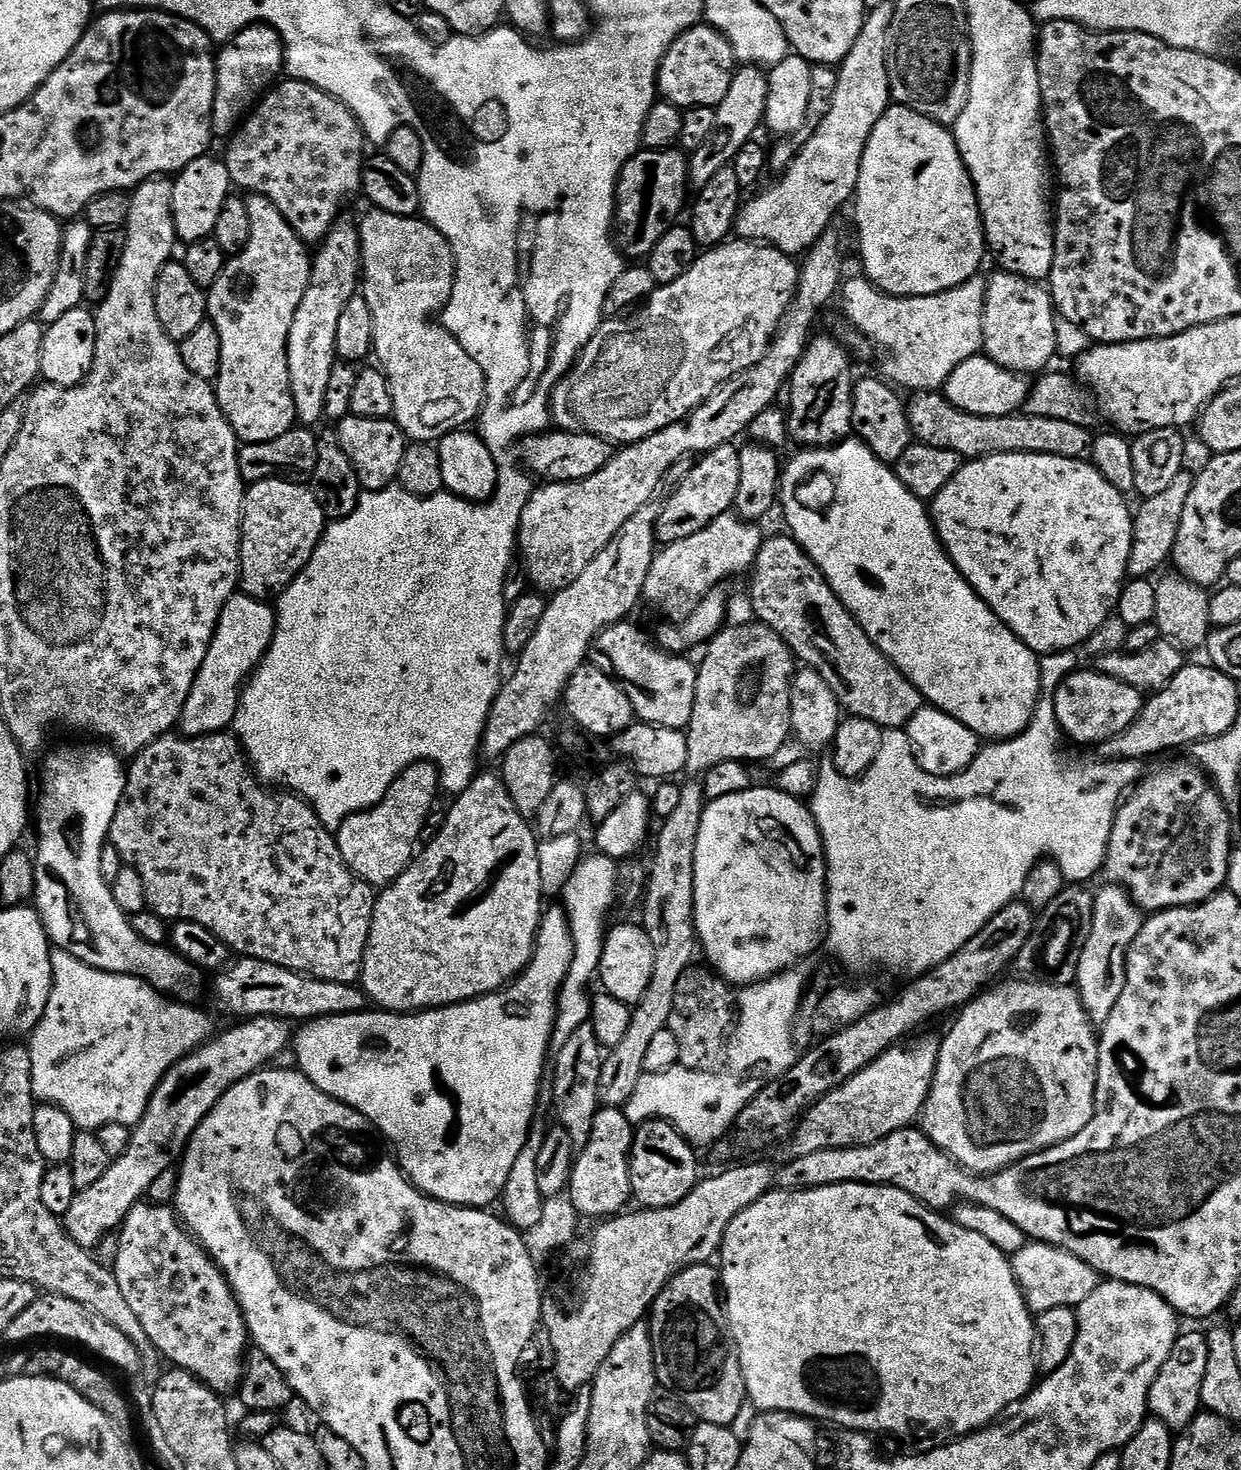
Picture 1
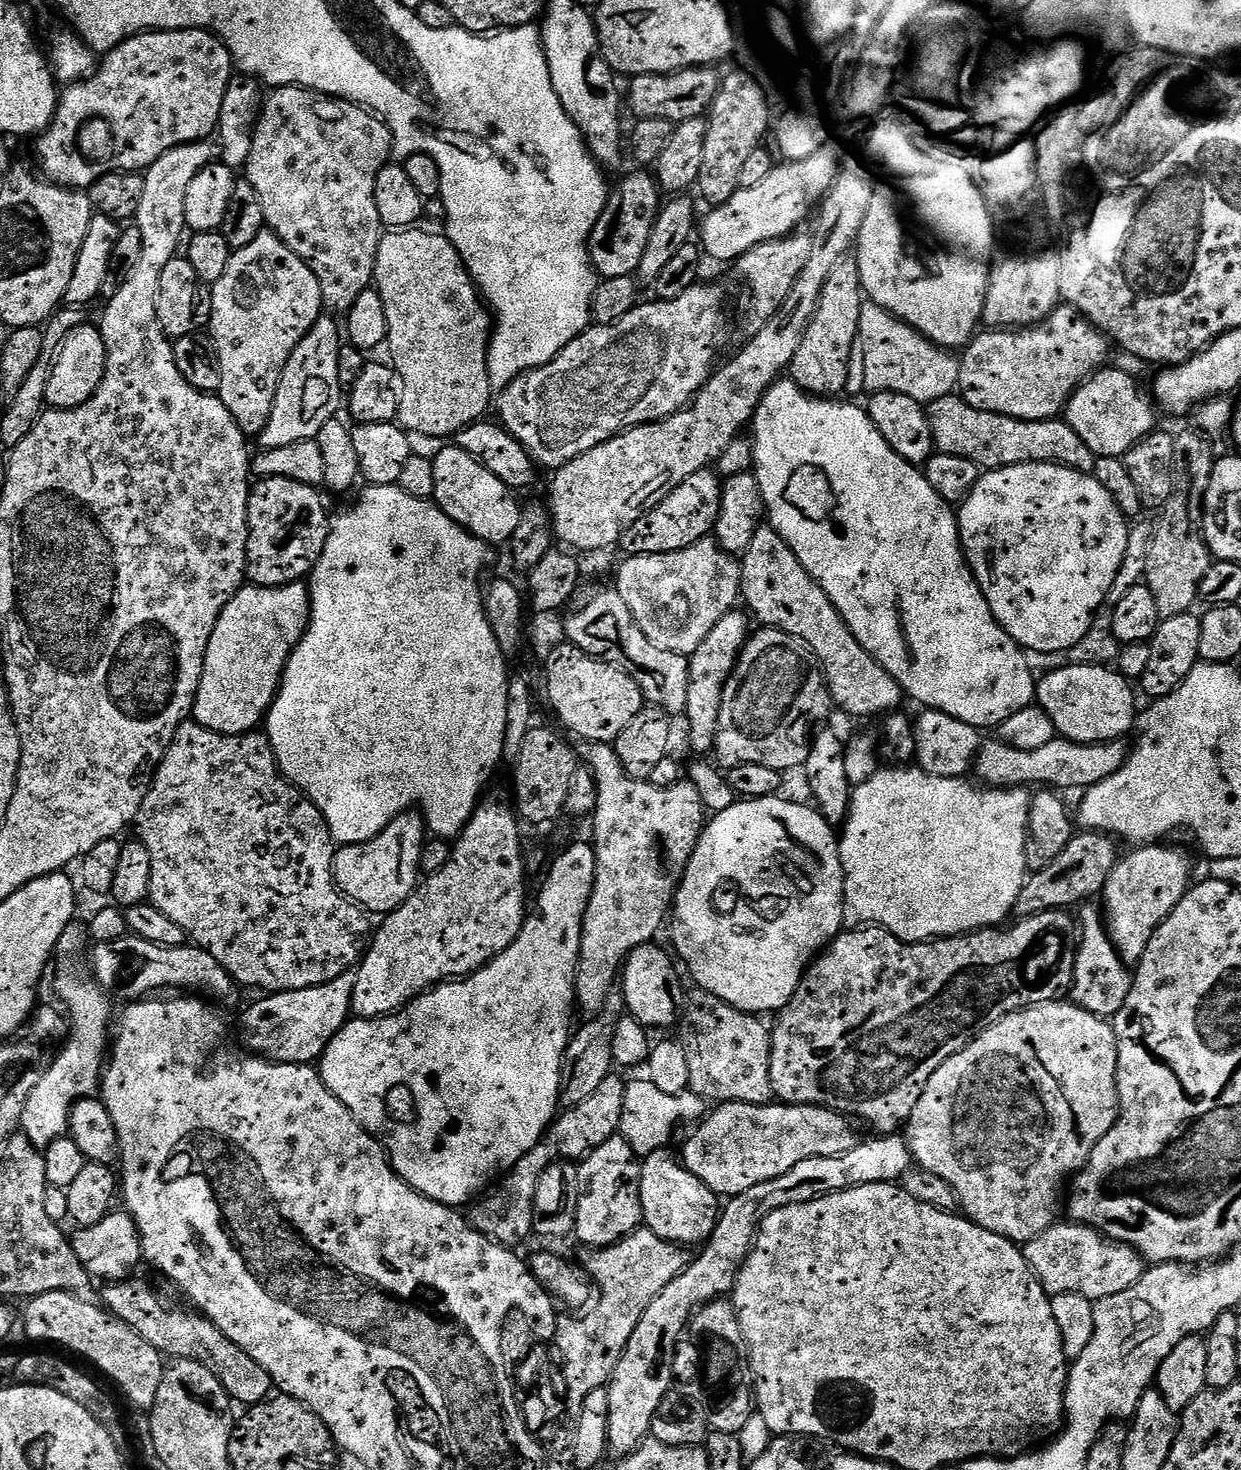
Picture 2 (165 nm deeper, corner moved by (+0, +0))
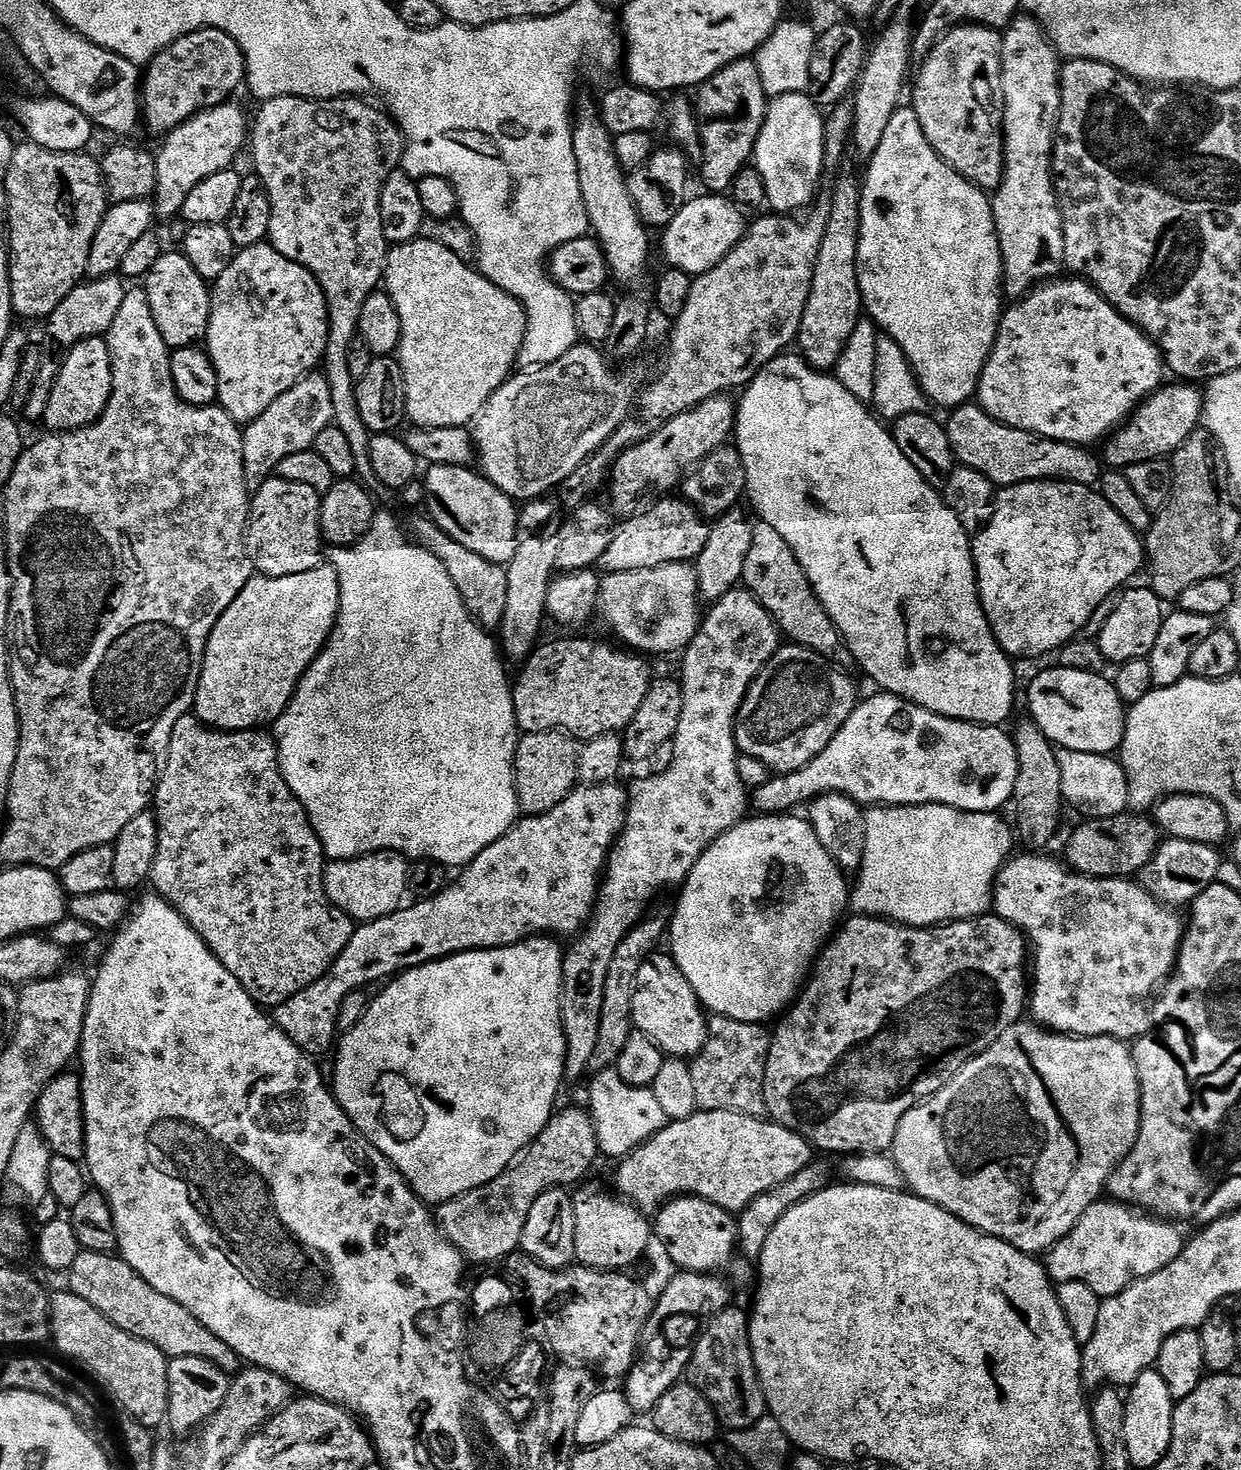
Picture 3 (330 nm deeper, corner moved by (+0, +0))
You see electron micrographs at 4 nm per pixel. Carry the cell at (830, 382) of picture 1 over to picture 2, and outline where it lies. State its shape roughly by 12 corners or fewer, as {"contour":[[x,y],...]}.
{"contour":[[854,262],[826,278],[790,369],[809,396],[848,386],[866,303]]}

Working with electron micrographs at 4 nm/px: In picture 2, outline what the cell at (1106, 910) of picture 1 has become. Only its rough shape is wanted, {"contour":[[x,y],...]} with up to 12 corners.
{"contour":[[1136,846],[1102,893],[1108,937],[1139,964],[1194,880],[1178,849]]}

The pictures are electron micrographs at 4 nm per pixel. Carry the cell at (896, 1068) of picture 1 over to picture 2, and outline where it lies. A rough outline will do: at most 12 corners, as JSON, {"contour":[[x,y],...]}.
{"contour":[[720,1104],[682,1163],[720,1198],[858,1143],[819,1104]]}

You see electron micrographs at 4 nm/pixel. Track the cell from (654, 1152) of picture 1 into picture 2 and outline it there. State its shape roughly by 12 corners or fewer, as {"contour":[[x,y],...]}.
{"contour":[[672,1153],[640,1165],[643,1227],[681,1246],[712,1236],[716,1193]]}

